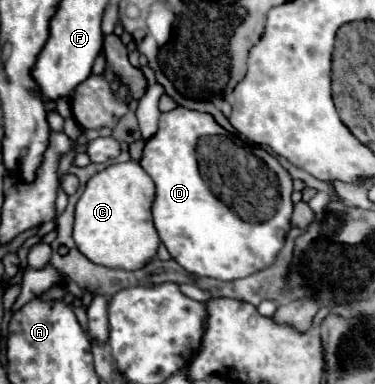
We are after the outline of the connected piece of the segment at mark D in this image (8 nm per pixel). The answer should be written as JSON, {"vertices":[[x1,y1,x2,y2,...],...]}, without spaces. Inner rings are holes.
{"vertices":[[177,107,161,113,159,131,145,141,139,165,155,181,157,197,153,203,153,221,171,257,189,273,233,281,275,263,277,253,285,245,287,231,291,229,293,179,277,157,257,145,221,153,221,135,234,136,223,129,213,115],[205,135,215,135,215,139,201,141],[197,161,201,173,207,173,211,189,223,203,205,187,197,171]]}

